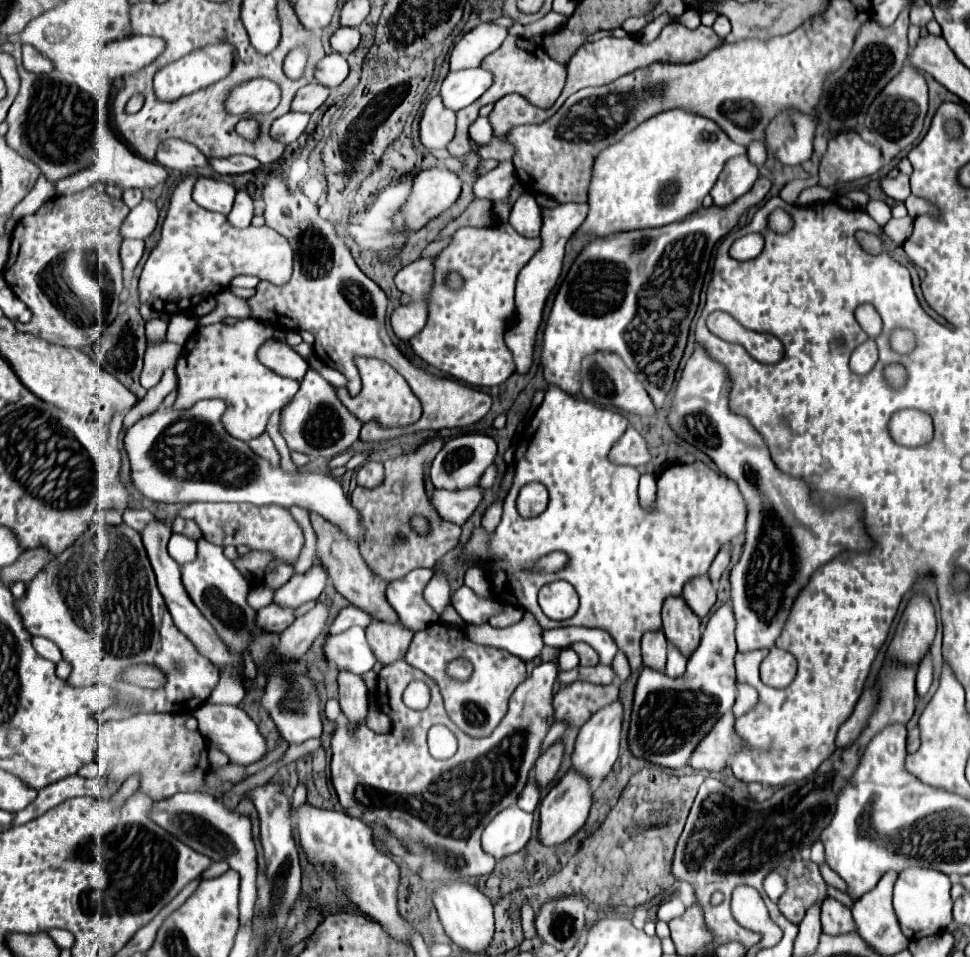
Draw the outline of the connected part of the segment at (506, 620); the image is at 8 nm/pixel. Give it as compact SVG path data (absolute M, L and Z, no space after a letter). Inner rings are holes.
M504 605L502 613L492 617L489 624L495 628L504 628L519 622L524 614L524 610L515 605Z

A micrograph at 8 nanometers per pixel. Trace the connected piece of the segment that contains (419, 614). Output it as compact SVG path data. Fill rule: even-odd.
M414 569L406 577L388 585L388 601L398 613L402 625L410 631L420 631L428 627L428 623L438 621L438 615L430 611L428 603L424 603L424 587L430 581L430 577L432 571Z

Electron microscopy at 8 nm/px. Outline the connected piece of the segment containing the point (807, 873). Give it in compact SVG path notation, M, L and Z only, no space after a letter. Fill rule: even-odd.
M800 861L798 865L792 865L788 871L788 889L778 899L778 907L784 913L784 917L798 925L800 919L804 919L808 907L812 903L820 903L828 899L828 885L820 875L820 867L810 861Z

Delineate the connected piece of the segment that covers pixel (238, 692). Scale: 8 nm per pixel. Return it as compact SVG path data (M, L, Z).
M230 673L220 675L220 683L214 693L208 697L208 703L218 705L238 705L242 701L242 685Z

